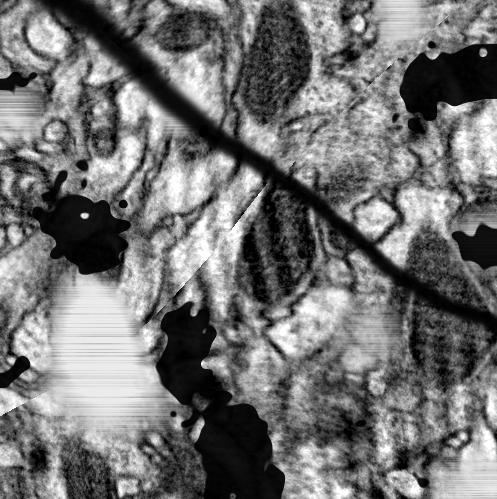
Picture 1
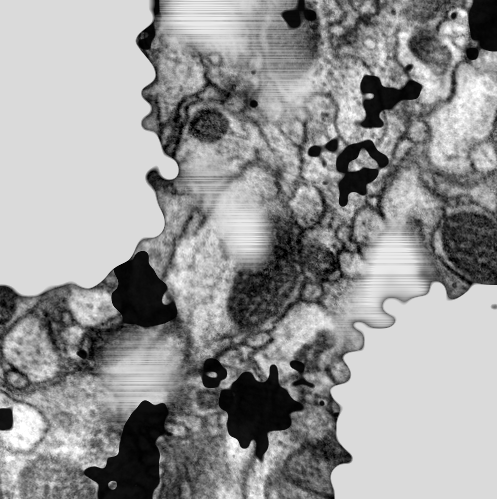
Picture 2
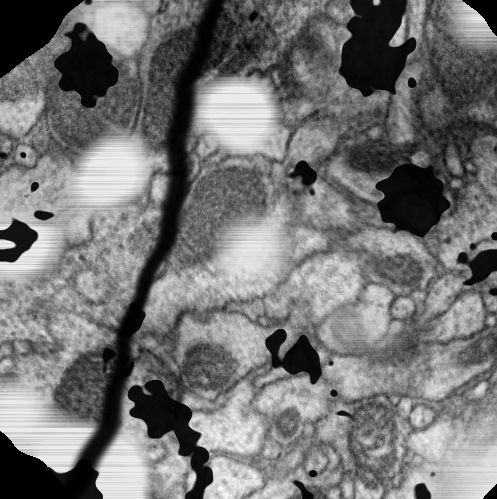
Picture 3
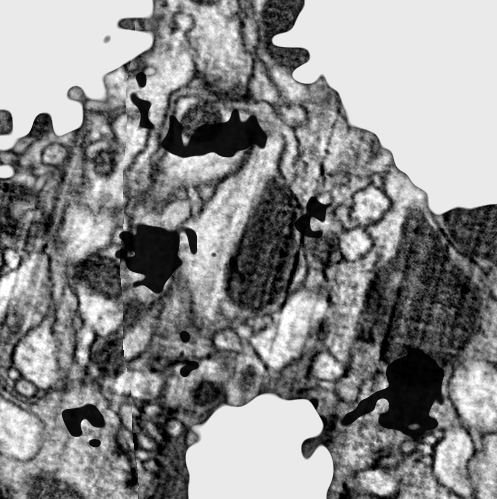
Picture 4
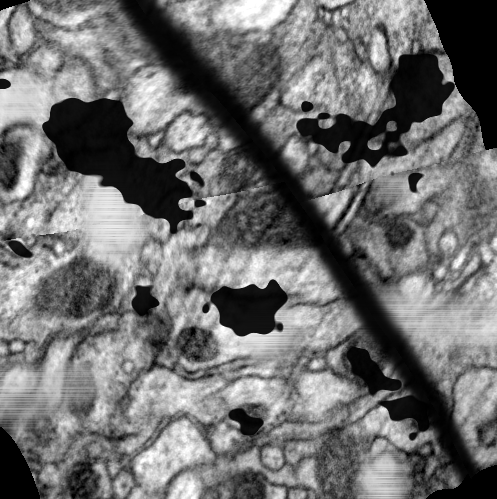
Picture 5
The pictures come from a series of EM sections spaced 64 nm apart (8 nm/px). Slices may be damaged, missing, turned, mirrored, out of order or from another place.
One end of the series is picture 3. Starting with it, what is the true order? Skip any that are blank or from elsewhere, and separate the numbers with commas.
3, 1, 4, 5, 2

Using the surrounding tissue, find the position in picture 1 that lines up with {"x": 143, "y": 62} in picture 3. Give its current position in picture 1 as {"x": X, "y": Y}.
{"x": 494, "y": 304}

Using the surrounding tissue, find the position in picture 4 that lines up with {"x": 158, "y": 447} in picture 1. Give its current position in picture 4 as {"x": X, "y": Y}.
{"x": 152, "y": 452}

